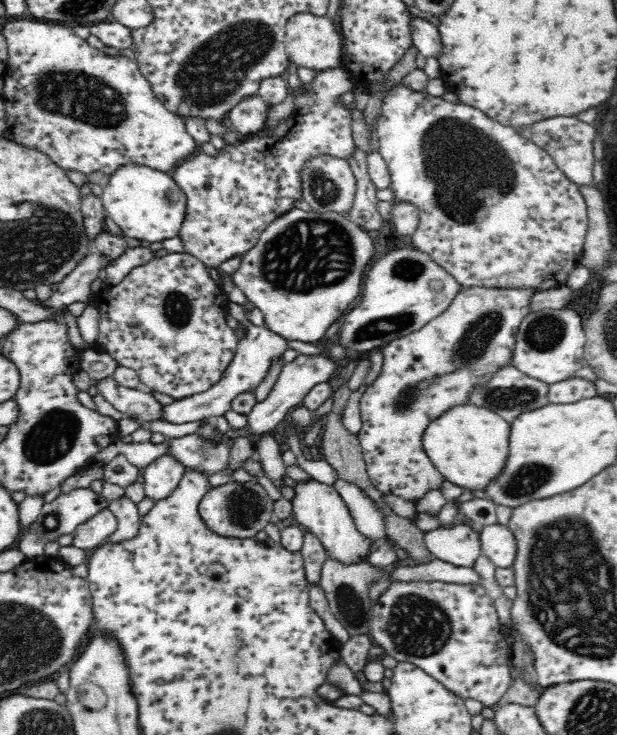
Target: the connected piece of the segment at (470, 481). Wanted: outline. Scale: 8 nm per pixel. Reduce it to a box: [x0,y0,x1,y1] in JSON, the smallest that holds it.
[422,403,511,491]

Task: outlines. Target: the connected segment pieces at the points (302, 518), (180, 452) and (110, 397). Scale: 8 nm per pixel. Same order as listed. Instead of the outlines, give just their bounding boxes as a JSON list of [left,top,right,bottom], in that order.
[[292,477,373,563],[170,433,231,476],[97,377,163,422]]

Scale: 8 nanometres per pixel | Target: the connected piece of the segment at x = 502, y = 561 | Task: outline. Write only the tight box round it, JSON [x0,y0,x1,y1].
[479,525,517,568]

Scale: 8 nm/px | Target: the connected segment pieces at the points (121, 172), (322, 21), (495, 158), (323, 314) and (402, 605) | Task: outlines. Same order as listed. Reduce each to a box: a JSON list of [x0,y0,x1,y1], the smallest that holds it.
[[102,164,186,242],[284,12,343,71],[373,83,587,293],[232,207,374,344],[370,582,513,707]]

